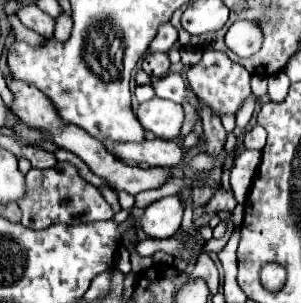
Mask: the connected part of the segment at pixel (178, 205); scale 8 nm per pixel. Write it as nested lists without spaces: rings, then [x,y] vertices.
[[[174,194],[152,202],[138,224],[150,238],[170,238],[180,230],[182,214],[184,202],[178,194]]]

